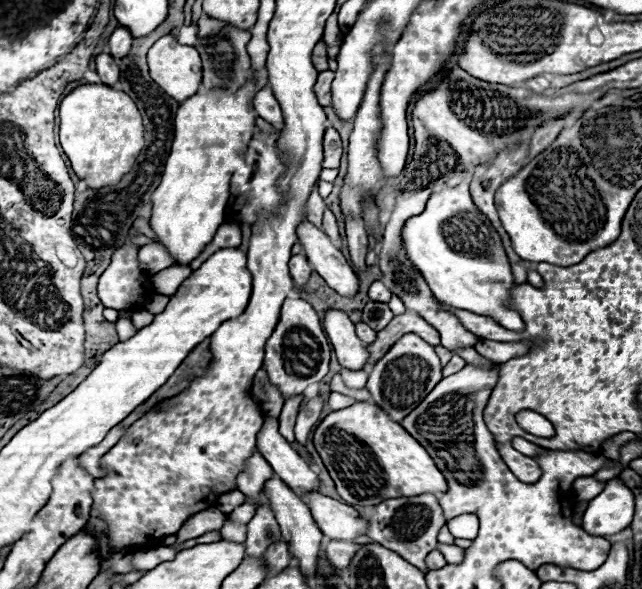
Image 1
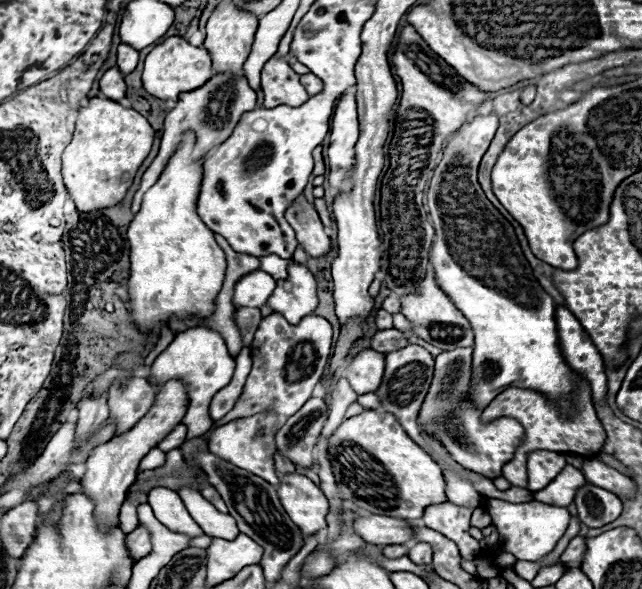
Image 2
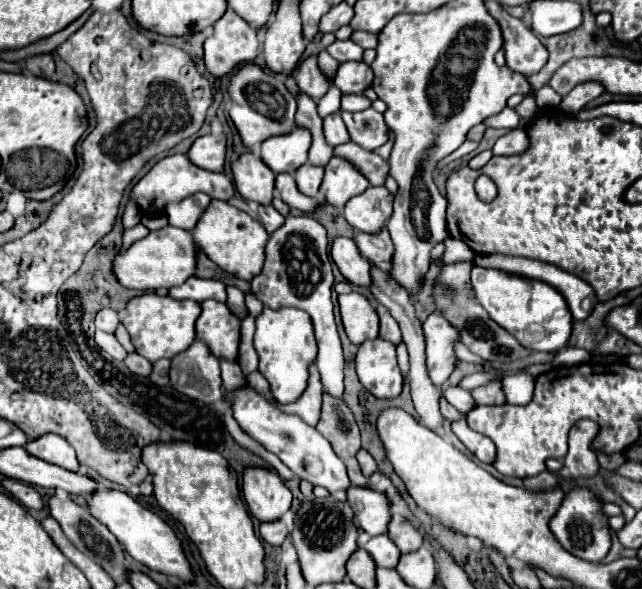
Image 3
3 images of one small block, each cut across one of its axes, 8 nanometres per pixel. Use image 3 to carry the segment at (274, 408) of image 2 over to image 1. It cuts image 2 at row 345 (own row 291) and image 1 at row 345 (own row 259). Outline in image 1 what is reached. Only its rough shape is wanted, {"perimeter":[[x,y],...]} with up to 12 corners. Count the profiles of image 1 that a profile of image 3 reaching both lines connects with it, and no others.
{"perimeter":[[284,300],[264,368],[284,398],[328,374],[318,314]]}

